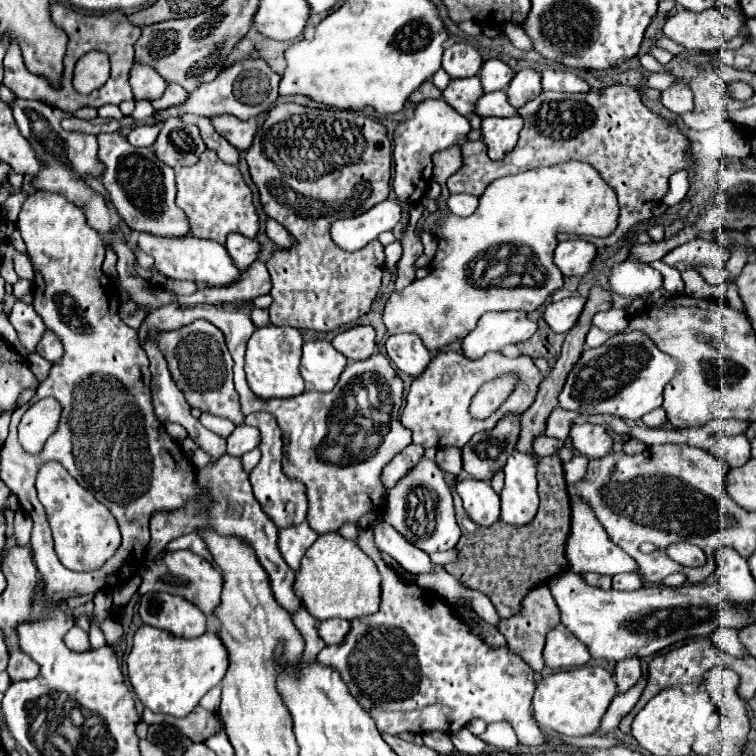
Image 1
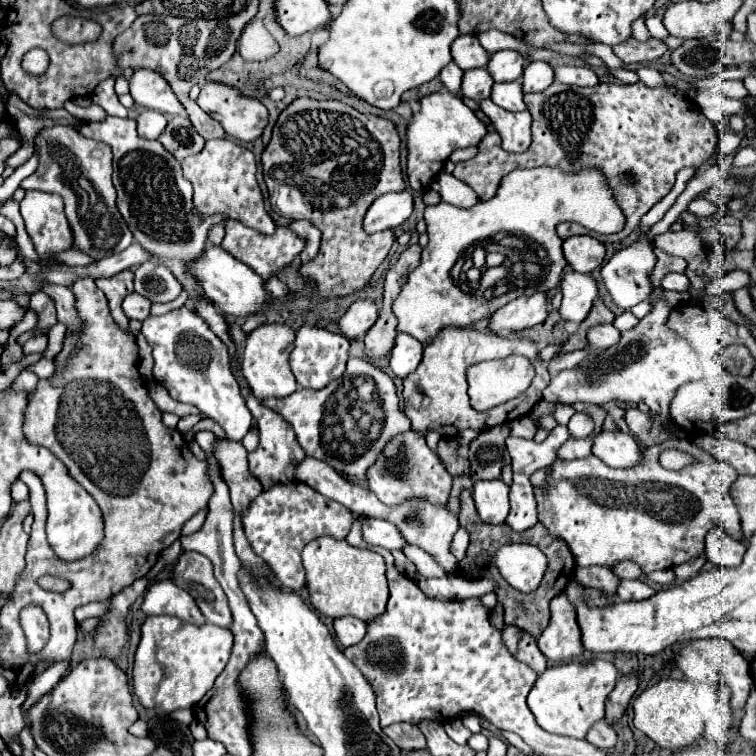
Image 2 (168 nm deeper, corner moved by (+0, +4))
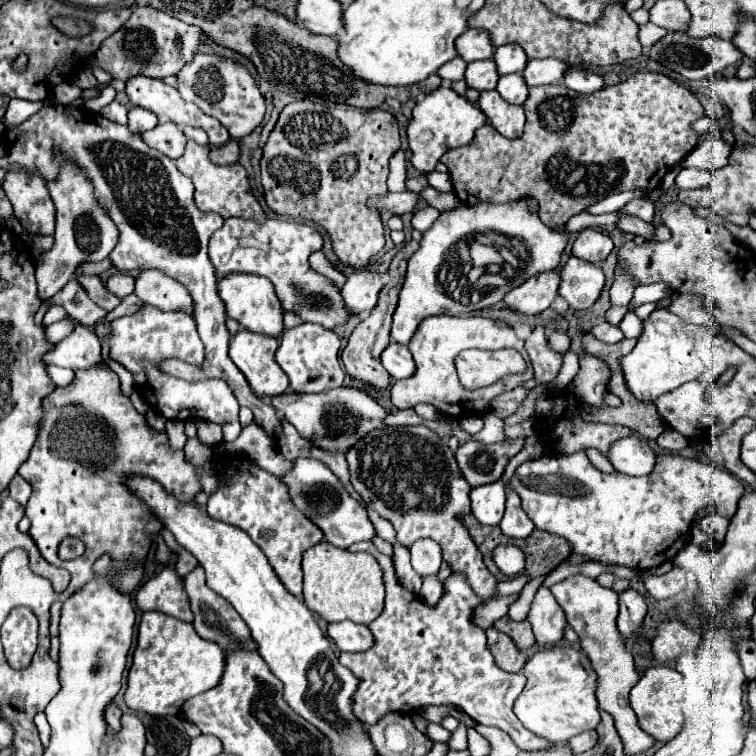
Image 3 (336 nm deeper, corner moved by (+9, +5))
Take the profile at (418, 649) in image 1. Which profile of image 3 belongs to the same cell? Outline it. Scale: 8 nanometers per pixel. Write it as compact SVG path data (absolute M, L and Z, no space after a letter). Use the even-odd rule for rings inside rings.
M371 542L353 544L349 550L365 550L377 558L387 590L383 612L369 624L375 638L373 646L365 652L343 652L339 656L339 662L361 678L355 694L355 716L363 724L375 724L387 712L413 712L431 704L451 704L467 712L479 724L505 730L525 752L539 752L555 746L527 730L513 714L513 702L523 692L527 678L495 666L487 648L485 630L473 622L473 610L483 604L483 600L475 594L465 574L453 572L445 580L439 602L429 606L397 582L391 558L381 554Z

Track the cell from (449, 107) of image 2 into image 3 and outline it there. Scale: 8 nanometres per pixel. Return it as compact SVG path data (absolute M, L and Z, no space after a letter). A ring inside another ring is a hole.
M449 84L439 86L413 108L413 118L407 128L407 138L411 148L411 166L421 174L433 172L445 152L469 144L473 140L475 130L485 124L487 124L487 116L481 112L479 106L461 98Z

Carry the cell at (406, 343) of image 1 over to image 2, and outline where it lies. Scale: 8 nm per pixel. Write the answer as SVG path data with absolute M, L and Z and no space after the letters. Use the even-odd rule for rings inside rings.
M398 333L396 345L390 351L390 367L398 377L406 377L416 371L416 367L422 361L422 345L420 341L412 339L410 335Z

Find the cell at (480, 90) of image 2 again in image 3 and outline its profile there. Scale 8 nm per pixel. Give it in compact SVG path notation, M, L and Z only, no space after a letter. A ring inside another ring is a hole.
M481 60L481 62L467 64L465 82L467 82L469 88L475 88L479 92L483 92L483 90L495 90L497 80L499 80L499 74L495 70L495 62Z

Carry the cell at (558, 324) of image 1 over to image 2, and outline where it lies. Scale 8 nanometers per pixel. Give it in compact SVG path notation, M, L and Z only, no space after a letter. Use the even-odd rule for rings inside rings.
M568 271L560 283L562 289L562 305L560 315L566 321L578 321L590 313L596 297L598 297L598 283L592 275L584 275L578 271Z

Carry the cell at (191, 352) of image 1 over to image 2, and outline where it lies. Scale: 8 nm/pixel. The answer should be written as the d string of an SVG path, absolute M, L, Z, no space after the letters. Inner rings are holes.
M182 305L166 315L144 319L140 333L152 347L152 375L170 397L198 407L224 429L228 439L240 441L252 425L252 413L248 411L246 401L240 395L240 385L230 371L226 345L212 335L212 329L204 319L200 319L190 307Z

